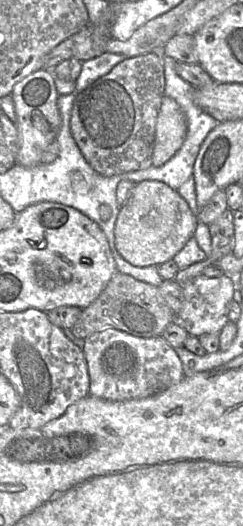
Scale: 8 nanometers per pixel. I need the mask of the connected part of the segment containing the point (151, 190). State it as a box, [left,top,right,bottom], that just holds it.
[114,180,198,266]

